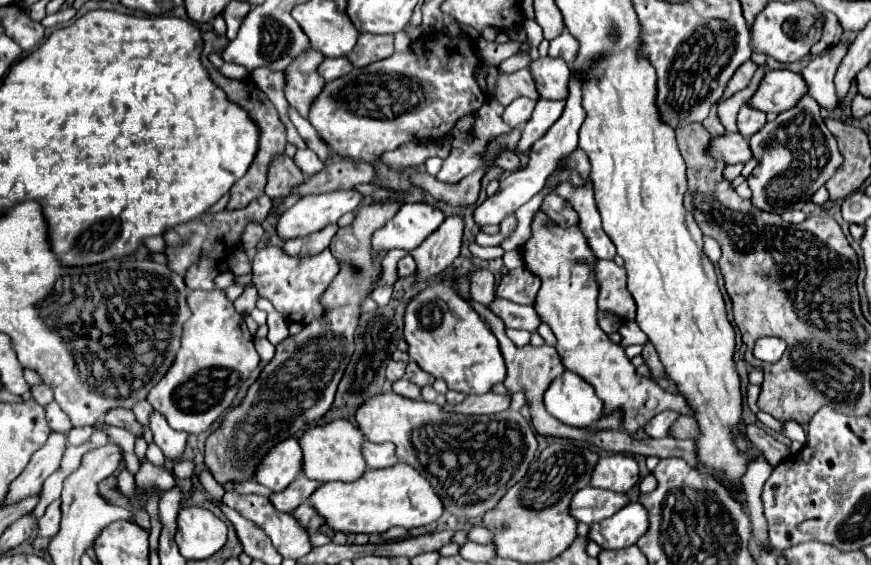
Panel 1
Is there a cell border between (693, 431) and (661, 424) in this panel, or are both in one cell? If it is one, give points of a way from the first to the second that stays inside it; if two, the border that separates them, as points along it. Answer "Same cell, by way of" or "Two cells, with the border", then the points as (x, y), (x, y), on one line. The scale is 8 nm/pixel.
Two cells, with the border (670, 436), (669, 432), (671, 430), (671, 427), (680, 417), (680, 415)

